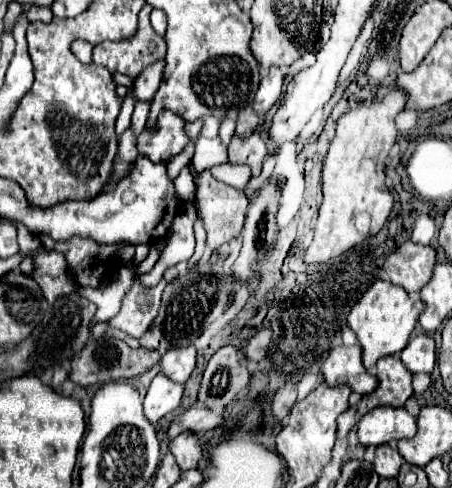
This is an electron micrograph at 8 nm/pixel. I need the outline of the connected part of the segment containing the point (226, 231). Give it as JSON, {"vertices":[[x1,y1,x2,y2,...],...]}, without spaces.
{"vertices":[[189,162,187,168,193,174,195,186,197,186,197,194,195,194,195,210,197,210,197,218,203,222,203,228,207,232,207,250,217,252,223,244,229,244,233,238,237,238,243,230,243,220,247,216,247,194,241,190,235,190,223,182,219,182,217,178,213,178,213,174,209,170,197,172,195,166]]}

